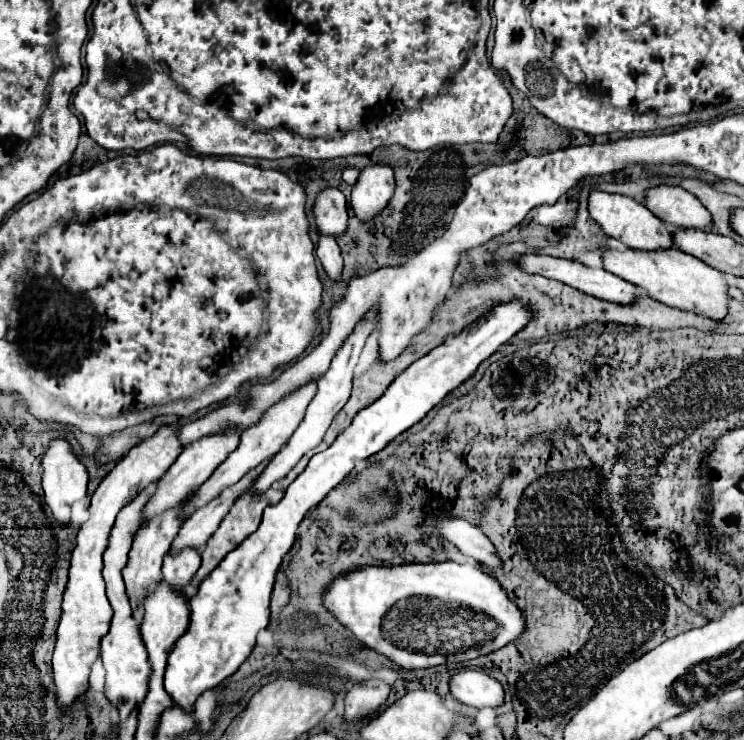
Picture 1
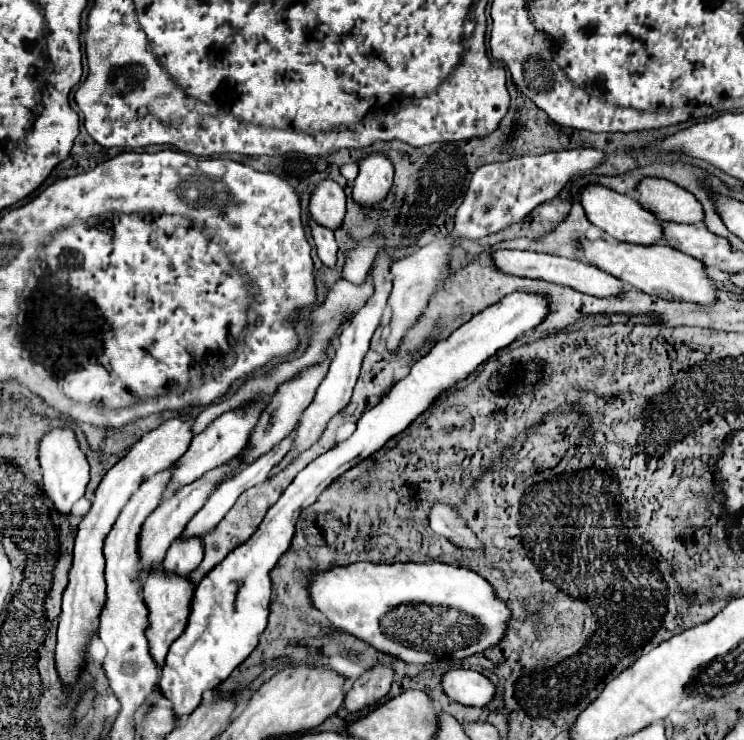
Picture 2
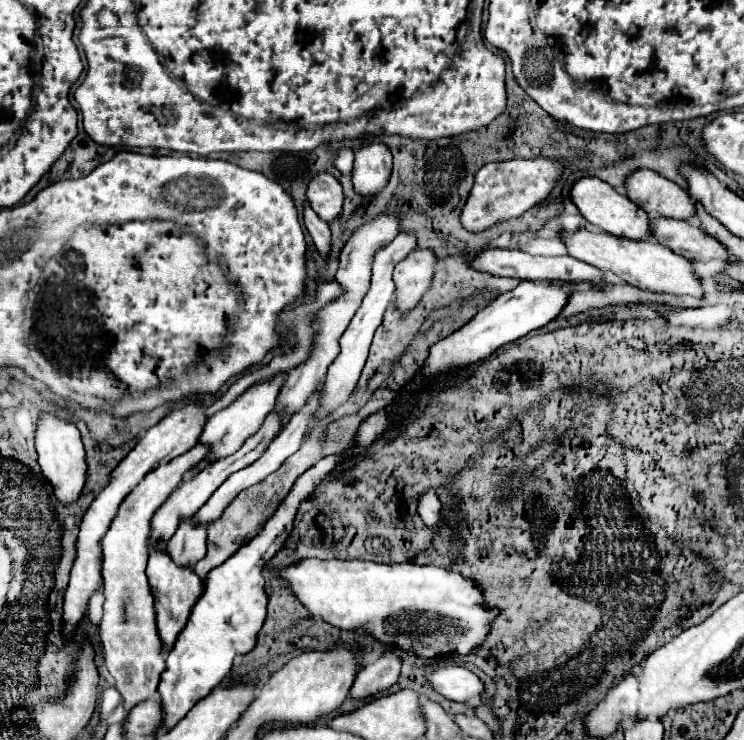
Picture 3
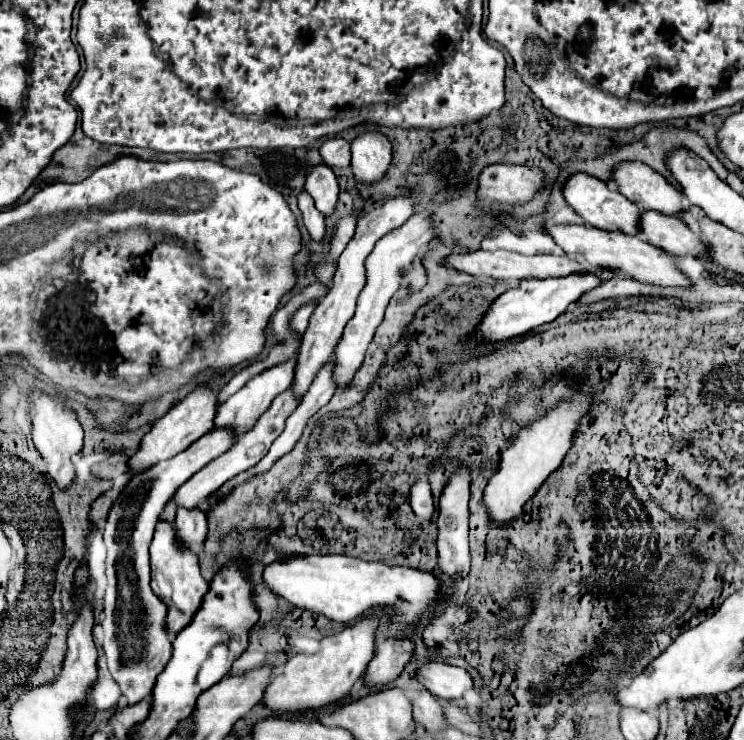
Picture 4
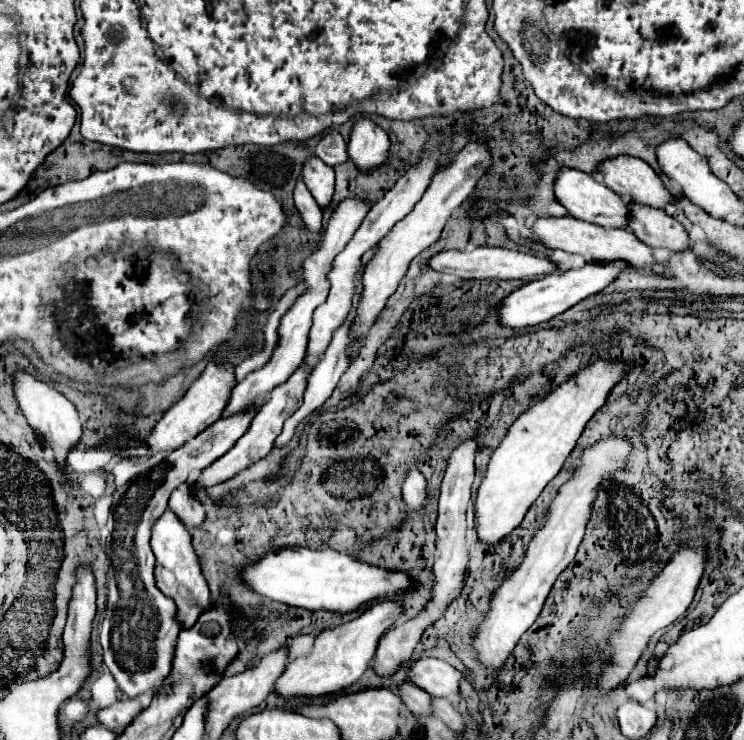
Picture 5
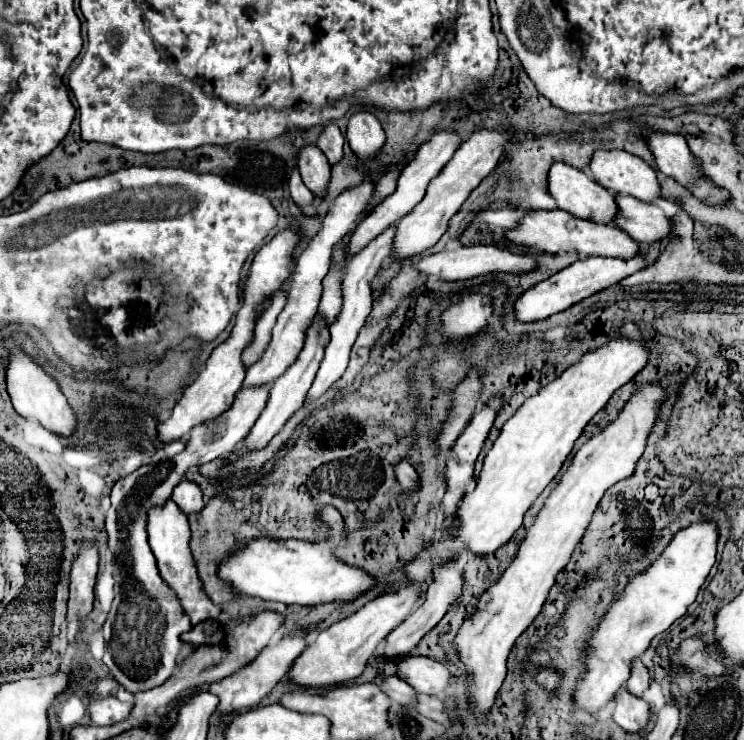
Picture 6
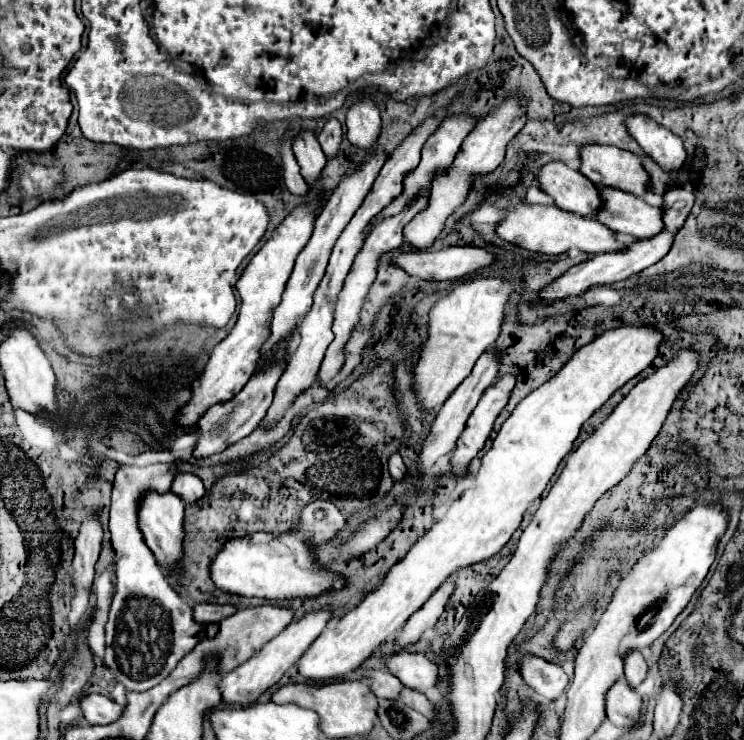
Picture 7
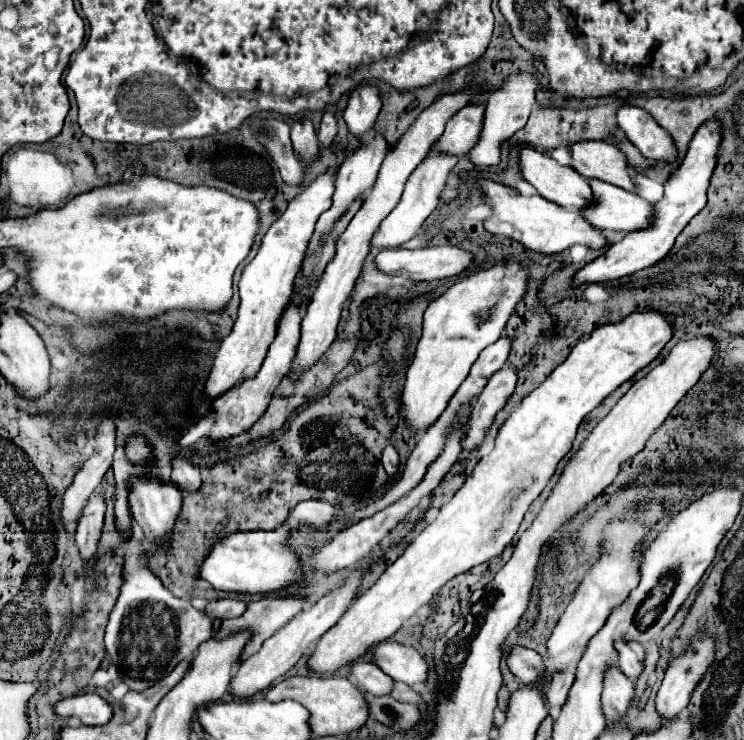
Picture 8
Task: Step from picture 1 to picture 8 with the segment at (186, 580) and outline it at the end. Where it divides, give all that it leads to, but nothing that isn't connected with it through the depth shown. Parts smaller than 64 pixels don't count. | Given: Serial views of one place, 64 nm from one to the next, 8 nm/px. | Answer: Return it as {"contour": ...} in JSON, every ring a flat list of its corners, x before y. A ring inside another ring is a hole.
{"contour":[[178,458,172,462,170,482,174,486,178,486,182,492,198,492,202,488,202,474,188,460]]}

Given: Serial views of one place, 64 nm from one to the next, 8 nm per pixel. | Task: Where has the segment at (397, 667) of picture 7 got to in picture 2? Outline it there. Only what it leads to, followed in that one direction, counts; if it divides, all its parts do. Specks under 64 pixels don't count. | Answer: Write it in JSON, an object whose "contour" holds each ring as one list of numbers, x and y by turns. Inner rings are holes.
{"contour":[[450,670,442,678,442,688,444,692,454,700,464,706,478,706,484,708,486,704,492,702,496,688,480,672,474,670]]}

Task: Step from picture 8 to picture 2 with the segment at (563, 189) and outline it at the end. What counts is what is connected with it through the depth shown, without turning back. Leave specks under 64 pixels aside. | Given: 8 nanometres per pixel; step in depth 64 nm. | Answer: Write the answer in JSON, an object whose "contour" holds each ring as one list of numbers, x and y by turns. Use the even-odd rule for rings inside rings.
{"contour":[[590,184,590,186,582,188,580,200,586,210,588,220,594,226,602,228,606,234,610,234,612,238,616,238,620,242,628,242,628,244,640,244,640,246,652,246,652,244,664,242,662,222,652,212,642,208,634,198,630,198,626,194,618,194,606,186]]}

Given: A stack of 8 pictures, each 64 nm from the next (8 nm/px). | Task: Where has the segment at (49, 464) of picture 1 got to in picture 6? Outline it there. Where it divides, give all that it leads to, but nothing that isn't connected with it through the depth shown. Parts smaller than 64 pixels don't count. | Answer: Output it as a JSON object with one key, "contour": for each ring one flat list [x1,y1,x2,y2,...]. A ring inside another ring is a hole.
{"contour":[[14,348,12,356,10,356,10,364,8,364,8,372,6,374,8,374,8,394,12,398,14,410,20,416,28,416,28,418,38,420,46,430,50,430,50,432,54,432,54,434,58,434,62,438,68,438,68,436,74,434,76,424,78,424,76,414,70,408,66,396,60,392,56,380,52,376,48,376,42,366,38,366,20,348]]}

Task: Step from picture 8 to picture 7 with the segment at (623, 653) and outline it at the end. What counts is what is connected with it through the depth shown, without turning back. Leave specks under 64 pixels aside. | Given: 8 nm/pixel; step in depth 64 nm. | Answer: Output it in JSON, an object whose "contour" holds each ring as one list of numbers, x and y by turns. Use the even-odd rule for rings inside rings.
{"contour":[[632,652,632,660,626,662,626,678,628,678,628,684,634,686,636,680,638,680,636,684,640,684,646,678,646,672,648,672,648,666,646,666,646,660,644,660,642,652]]}

